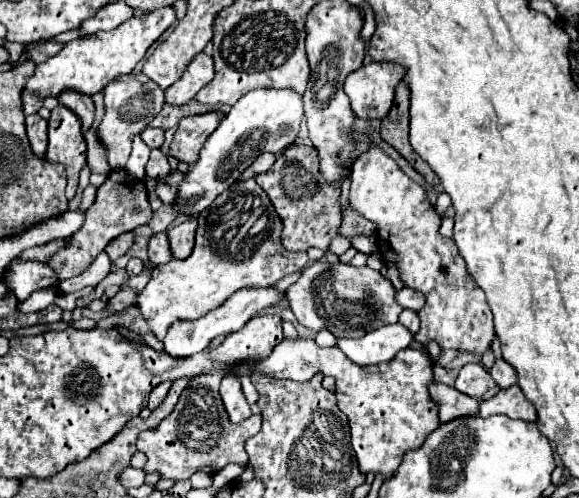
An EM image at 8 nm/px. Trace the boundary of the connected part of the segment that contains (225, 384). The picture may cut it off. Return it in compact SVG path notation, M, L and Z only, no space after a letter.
M226 375L222 379L220 397L222 397L222 403L224 403L224 407L226 407L232 423L242 423L244 419L250 417L250 405L246 403L246 399L242 395L240 379L238 377Z

